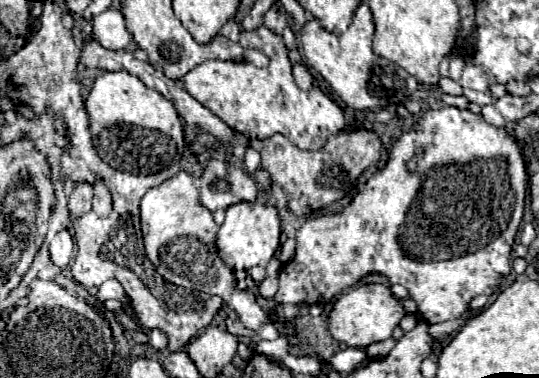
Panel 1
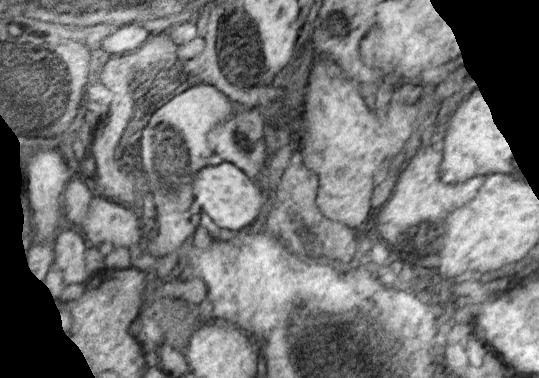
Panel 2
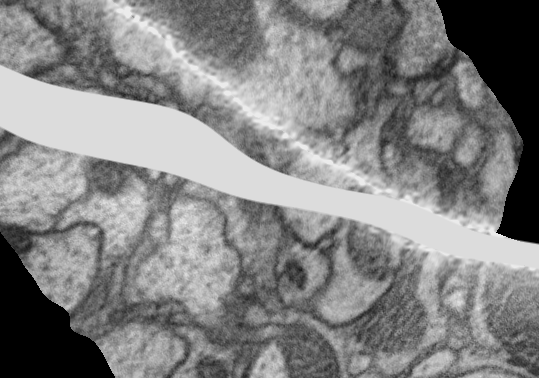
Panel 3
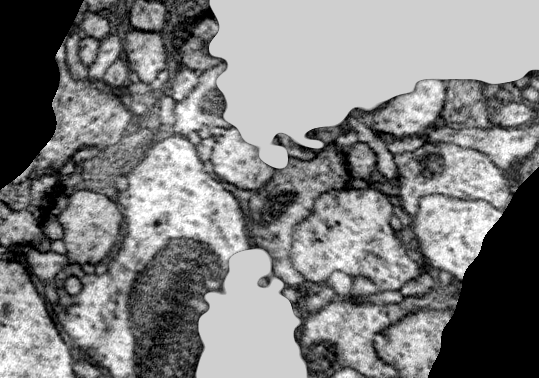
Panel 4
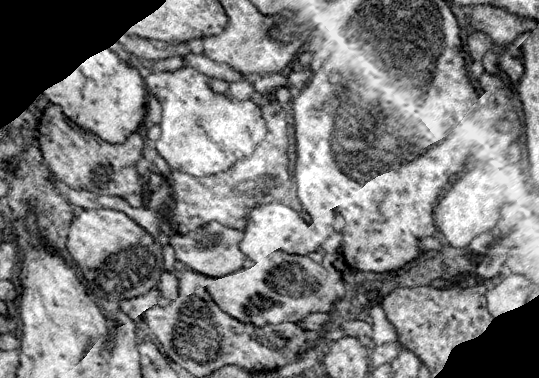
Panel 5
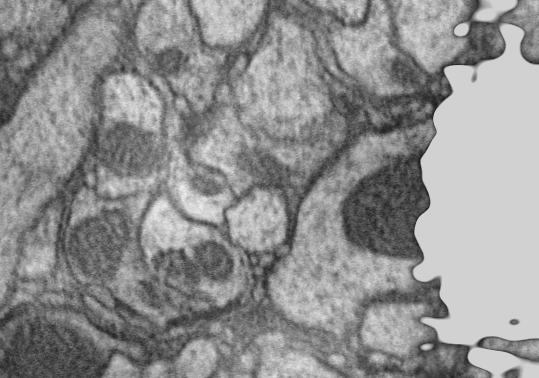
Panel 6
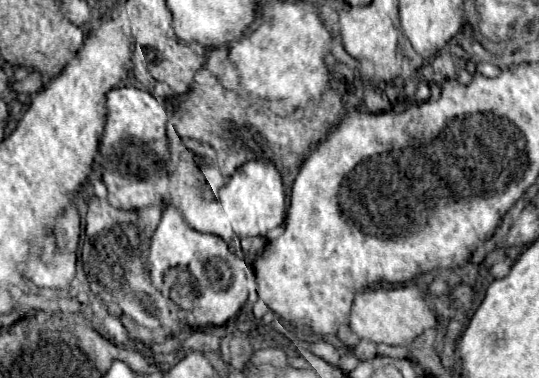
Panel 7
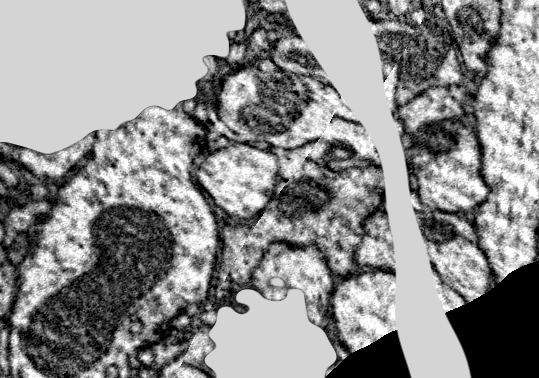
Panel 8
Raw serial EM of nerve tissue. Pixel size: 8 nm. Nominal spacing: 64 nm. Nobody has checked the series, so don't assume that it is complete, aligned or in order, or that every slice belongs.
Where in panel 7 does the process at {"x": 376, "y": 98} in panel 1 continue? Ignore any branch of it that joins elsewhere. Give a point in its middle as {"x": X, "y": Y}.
{"x": 377, "y": 33}

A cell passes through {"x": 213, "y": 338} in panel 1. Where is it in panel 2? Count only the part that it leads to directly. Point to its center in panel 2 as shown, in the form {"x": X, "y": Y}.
{"x": 104, "y": 221}

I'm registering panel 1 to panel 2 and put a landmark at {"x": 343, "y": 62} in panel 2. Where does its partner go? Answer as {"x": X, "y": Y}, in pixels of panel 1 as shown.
{"x": 202, "y": 66}

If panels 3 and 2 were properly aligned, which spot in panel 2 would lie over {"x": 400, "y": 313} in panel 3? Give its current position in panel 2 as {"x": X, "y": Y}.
{"x": 147, "y": 89}

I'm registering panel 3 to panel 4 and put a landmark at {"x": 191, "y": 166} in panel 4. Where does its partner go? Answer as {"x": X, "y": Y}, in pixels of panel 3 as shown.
{"x": 317, "y": 120}

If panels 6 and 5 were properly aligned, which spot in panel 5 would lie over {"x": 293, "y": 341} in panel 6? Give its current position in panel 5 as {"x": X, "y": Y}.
{"x": 405, "y": 291}

